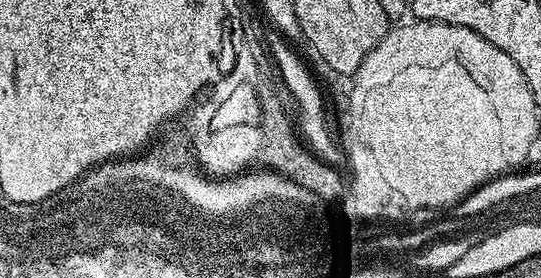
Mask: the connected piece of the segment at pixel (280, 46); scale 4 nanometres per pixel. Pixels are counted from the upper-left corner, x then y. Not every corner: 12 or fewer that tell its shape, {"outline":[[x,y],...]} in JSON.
{"outline":[[280,31],[263,40],[299,110],[302,140],[341,168],[348,153],[329,128],[310,68]]}

